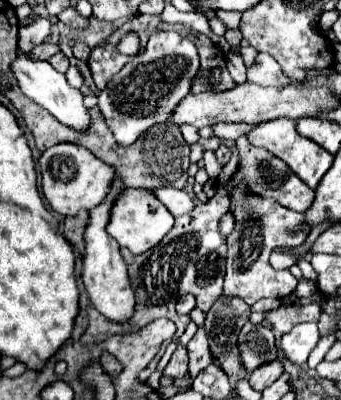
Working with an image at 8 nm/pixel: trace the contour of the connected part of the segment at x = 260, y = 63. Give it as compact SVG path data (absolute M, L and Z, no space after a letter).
M260 52L254 60L254 64L248 66L248 80L254 84L276 86L276 88L284 88L284 86L292 84L292 80L282 74L278 62L270 54L264 54L264 52Z

